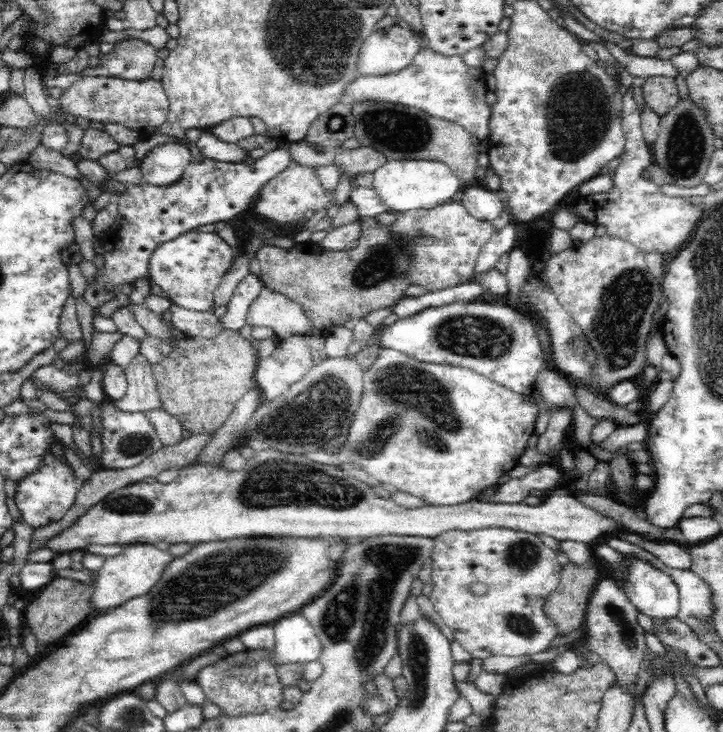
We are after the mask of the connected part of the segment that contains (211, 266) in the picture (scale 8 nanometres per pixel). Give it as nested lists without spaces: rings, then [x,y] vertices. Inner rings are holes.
[[[188,231],[177,238],[158,246],[152,252],[150,260],[148,260],[148,272],[146,277],[154,286],[160,287],[163,296],[170,299],[170,302],[178,306],[196,312],[206,312],[211,310],[213,294],[226,273],[233,265],[234,259],[239,255],[239,251],[230,248],[217,232],[196,232]]]

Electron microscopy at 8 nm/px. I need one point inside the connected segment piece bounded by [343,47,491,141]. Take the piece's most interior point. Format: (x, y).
(443, 86)

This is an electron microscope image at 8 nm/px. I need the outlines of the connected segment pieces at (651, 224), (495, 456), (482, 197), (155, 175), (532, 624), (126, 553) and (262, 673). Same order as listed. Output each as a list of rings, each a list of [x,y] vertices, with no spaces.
[[[634,86],[628,87],[628,92],[623,96],[623,110],[620,118],[620,128],[625,134],[624,151],[620,154],[619,165],[614,170],[612,176],[612,188],[608,192],[591,194],[590,196],[578,196],[573,201],[567,202],[566,210],[573,214],[578,221],[588,223],[594,226],[604,226],[606,234],[612,238],[623,239],[630,242],[633,246],[644,251],[644,254],[656,252],[662,256],[670,254],[670,252],[679,251],[684,248],[684,244],[688,242],[688,238],[693,237],[696,227],[700,224],[700,217],[703,217],[704,209],[698,205],[690,203],[684,197],[668,197],[660,191],[661,185],[656,184],[652,179],[642,177],[642,171],[648,165],[654,164],[650,146],[644,141],[641,131],[641,115],[638,112],[638,106],[634,101]]]
[[[384,348],[381,349],[376,362],[363,372],[363,393],[361,394],[361,403],[357,411],[352,416],[352,422],[344,446],[338,452],[315,451],[309,453],[306,458],[310,461],[322,465],[336,465],[340,462],[354,462],[361,466],[371,477],[379,483],[388,483],[396,488],[396,491],[412,494],[425,502],[425,505],[435,506],[454,506],[460,505],[473,499],[489,487],[495,487],[498,478],[509,473],[518,465],[518,458],[525,452],[528,439],[535,430],[536,414],[538,407],[536,402],[528,403],[522,401],[522,396],[515,391],[508,390],[508,387],[500,386],[500,383],[490,382],[488,378],[481,374],[476,374],[468,368],[460,366],[444,366],[441,364],[420,362],[400,351]]]
[[[467,187],[462,190],[461,203],[472,217],[494,220],[503,211],[502,201],[496,193],[483,187]]]
[[[183,142],[159,144],[140,161],[143,178],[152,186],[170,186],[180,180],[192,162],[190,149]]]
[[[488,527],[480,530],[461,531],[461,530],[449,530],[436,535],[433,538],[434,550],[431,556],[431,582],[432,593],[429,595],[429,600],[432,602],[434,609],[442,620],[449,626],[453,634],[453,640],[456,640],[464,650],[468,651],[471,658],[480,658],[480,660],[486,660],[491,656],[506,655],[506,656],[524,656],[529,654],[538,654],[547,650],[548,644],[556,638],[558,630],[556,630],[555,623],[552,619],[549,619],[543,611],[543,603],[552,594],[554,590],[559,586],[561,578],[561,570],[563,569],[558,560],[556,559],[556,552],[548,548],[539,535],[530,534],[524,531],[510,530],[500,527]]]
[[[135,542],[133,545],[120,547],[112,556],[106,557],[102,567],[96,571],[95,585],[92,586],[92,606],[104,613],[128,602],[131,598],[146,594],[163,576],[172,559],[168,551],[162,551],[156,545]]]
[[[256,649],[246,652],[234,653],[232,656],[227,654],[217,662],[202,667],[197,673],[194,681],[204,692],[204,700],[220,707],[220,714],[237,716],[237,715],[257,715],[274,709],[281,709],[283,685],[278,681],[276,675],[276,665],[273,661],[273,650]]]

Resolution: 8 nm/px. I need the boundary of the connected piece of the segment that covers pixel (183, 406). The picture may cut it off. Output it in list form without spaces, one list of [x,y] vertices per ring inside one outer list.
[[[225,329],[214,340],[185,337],[181,351],[172,350],[160,364],[153,366],[157,392],[163,408],[175,416],[184,429],[194,435],[214,432],[232,414],[235,404],[256,388],[256,351],[239,331]]]

